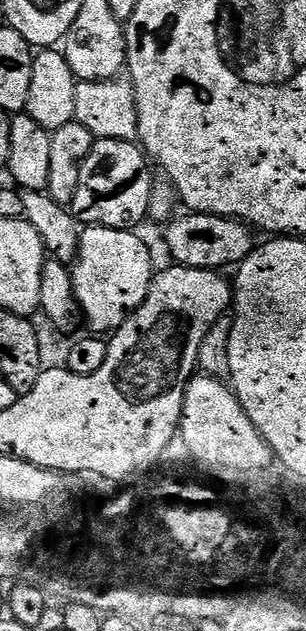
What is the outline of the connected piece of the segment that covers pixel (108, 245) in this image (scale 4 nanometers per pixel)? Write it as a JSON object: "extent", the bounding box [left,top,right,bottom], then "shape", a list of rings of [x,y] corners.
{"extent":[71,226,152,334],"shape":[[[88,226],[80,233],[80,249],[71,265],[76,301],[93,333],[111,334],[138,311],[152,285],[152,252],[132,230]]]}

